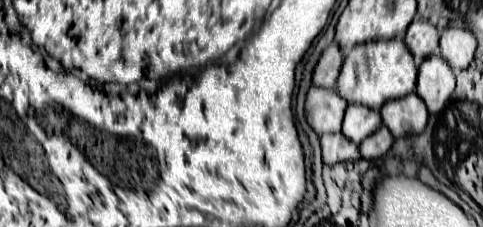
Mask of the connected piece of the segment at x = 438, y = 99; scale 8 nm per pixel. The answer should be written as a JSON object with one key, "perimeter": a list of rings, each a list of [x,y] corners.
{"perimeter":[[[426,58],[420,68],[418,68],[418,80],[416,80],[416,92],[428,106],[428,112],[442,110],[446,102],[450,100],[454,92],[454,72],[450,66],[436,66],[436,64],[446,64],[442,58]]]}

